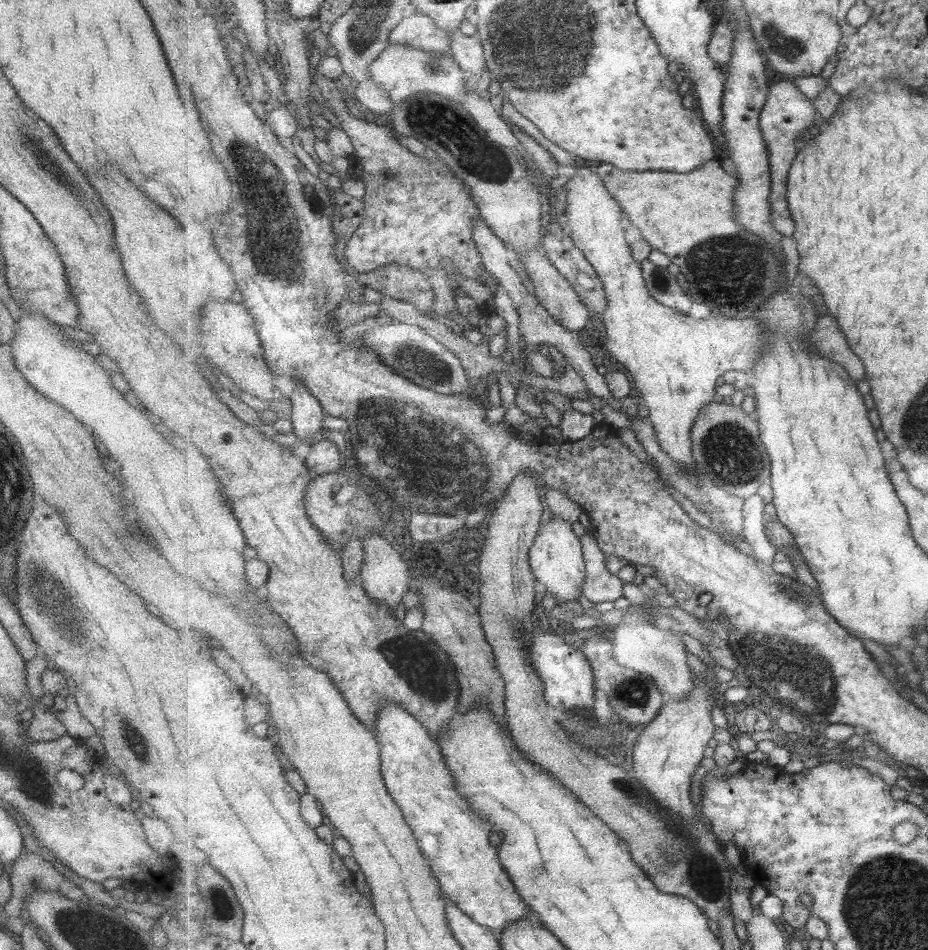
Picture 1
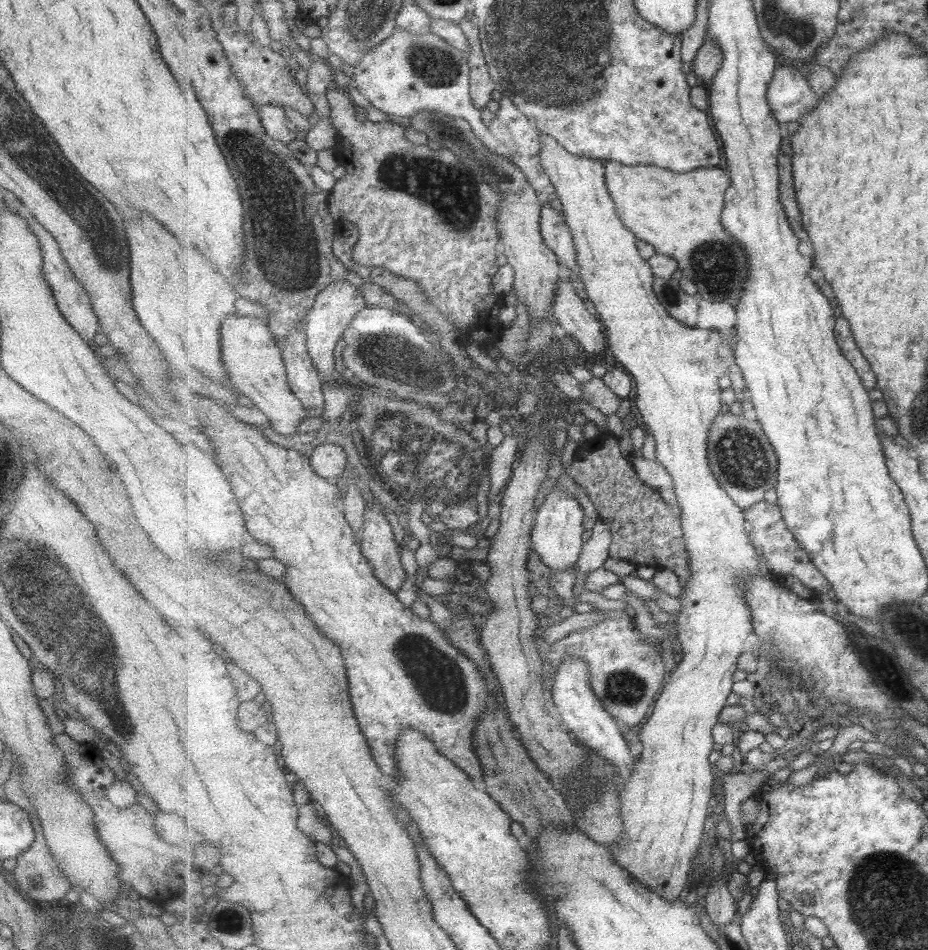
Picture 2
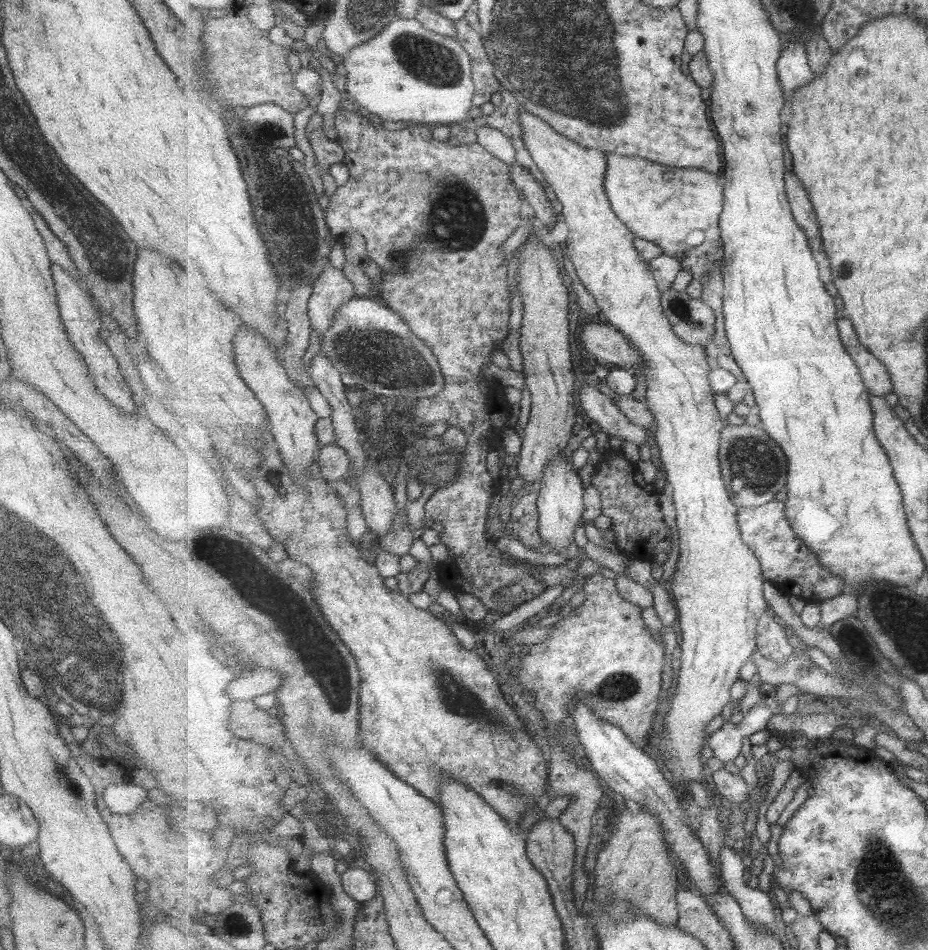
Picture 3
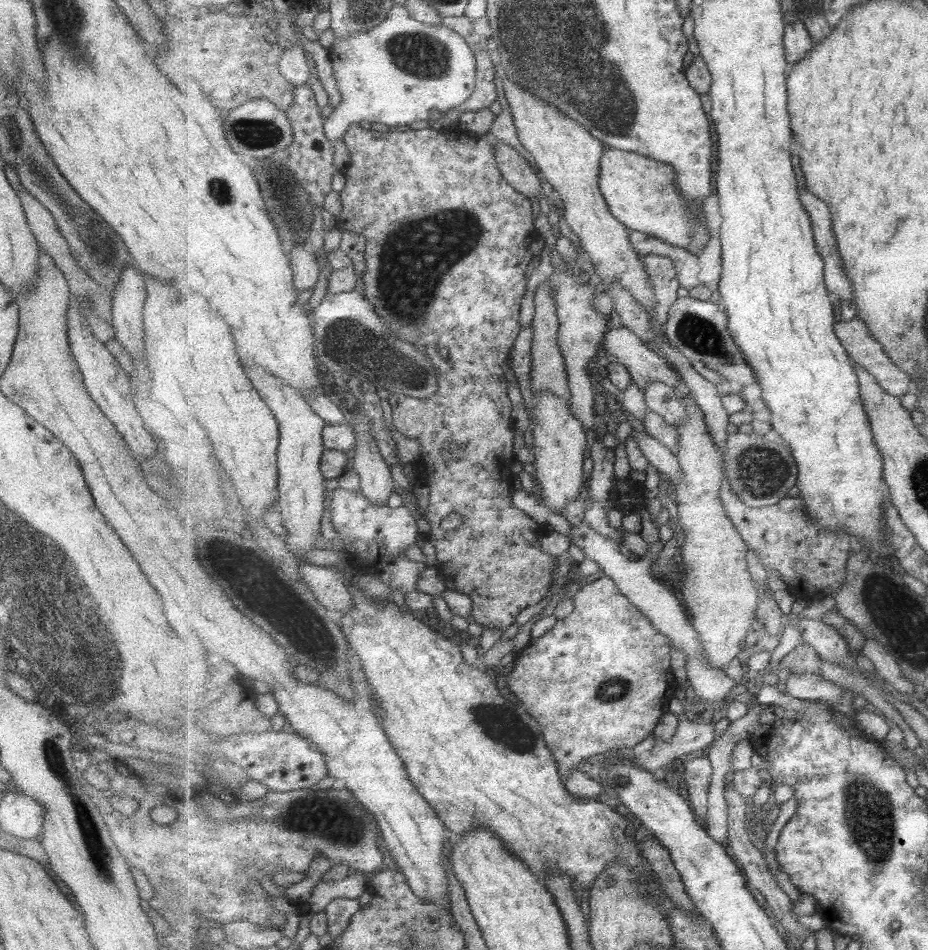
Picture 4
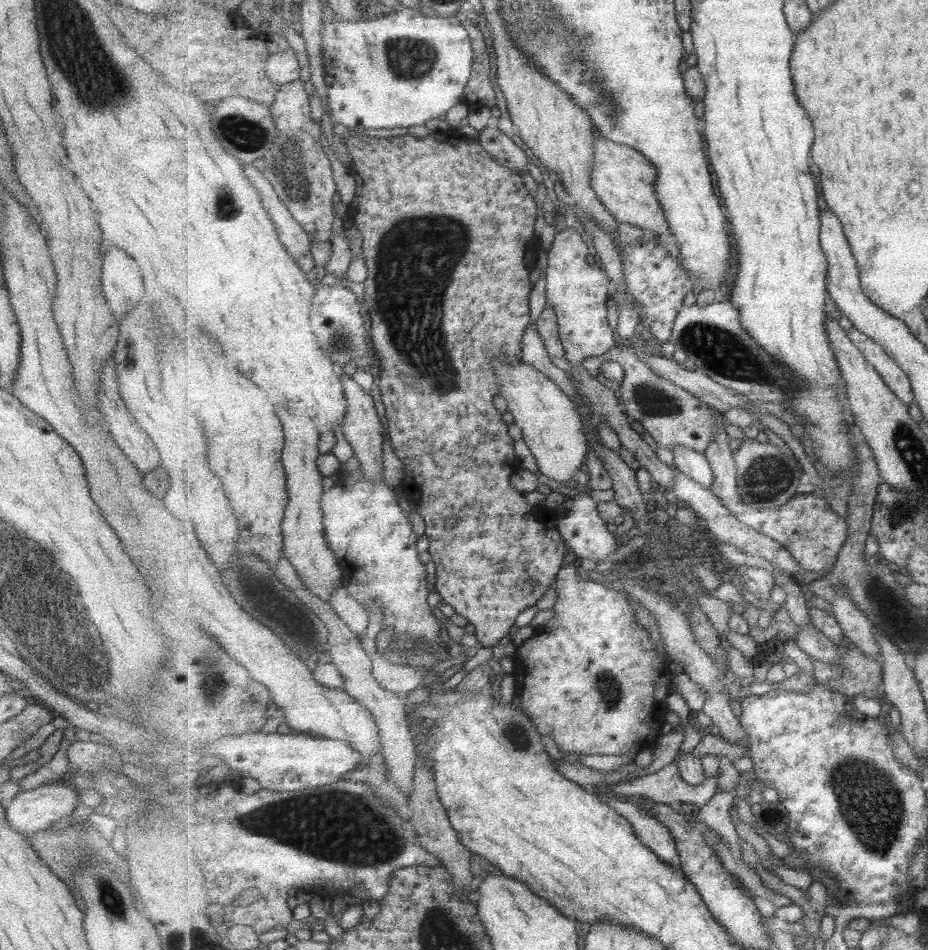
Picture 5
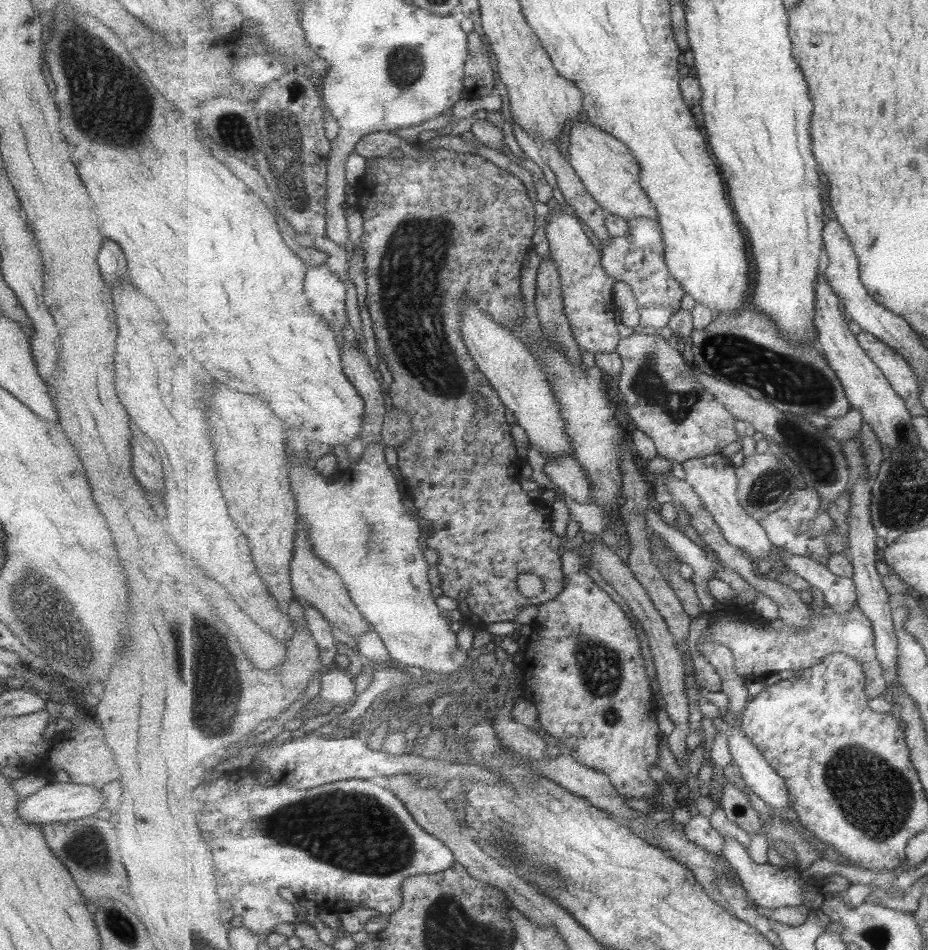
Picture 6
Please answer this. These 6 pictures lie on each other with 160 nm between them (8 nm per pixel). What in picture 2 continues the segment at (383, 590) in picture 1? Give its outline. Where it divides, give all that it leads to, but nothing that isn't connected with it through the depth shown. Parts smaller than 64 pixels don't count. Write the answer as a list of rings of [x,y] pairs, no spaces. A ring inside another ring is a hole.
[[[369,507],[364,517],[366,521],[360,540],[362,553],[374,567],[379,581],[397,594],[407,578],[401,562],[400,544],[395,542],[393,528],[381,508]]]

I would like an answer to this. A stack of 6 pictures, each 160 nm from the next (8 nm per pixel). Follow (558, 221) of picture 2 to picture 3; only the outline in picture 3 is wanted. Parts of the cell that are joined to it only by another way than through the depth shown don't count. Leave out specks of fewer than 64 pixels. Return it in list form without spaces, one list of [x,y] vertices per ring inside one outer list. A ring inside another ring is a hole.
[[[517,162],[510,168],[513,181],[524,197],[527,208],[535,215],[537,222],[544,224],[549,232],[557,224],[560,211],[557,210],[555,203],[547,198],[545,187],[527,168]]]

